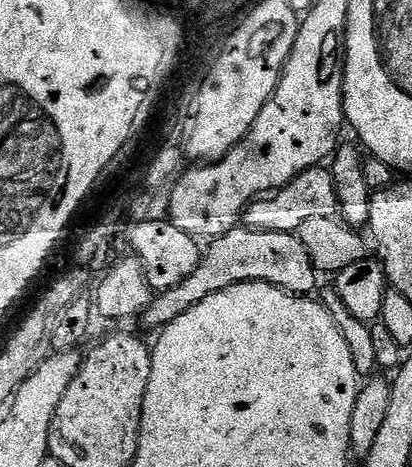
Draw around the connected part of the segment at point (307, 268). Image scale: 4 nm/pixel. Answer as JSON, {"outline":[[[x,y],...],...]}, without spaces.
{"outline":[[[237,226],[226,234],[215,237],[209,244],[212,245],[203,249],[198,266],[194,274],[190,274],[190,278],[178,282],[178,286],[170,290],[153,295],[148,308],[142,313],[146,327],[162,330],[170,326],[174,318],[182,318],[182,314],[186,314],[190,306],[198,306],[202,298],[210,298],[210,294],[218,294],[218,290],[246,282],[269,284],[294,296],[308,296],[316,288],[318,271],[295,232],[267,232]]]}

